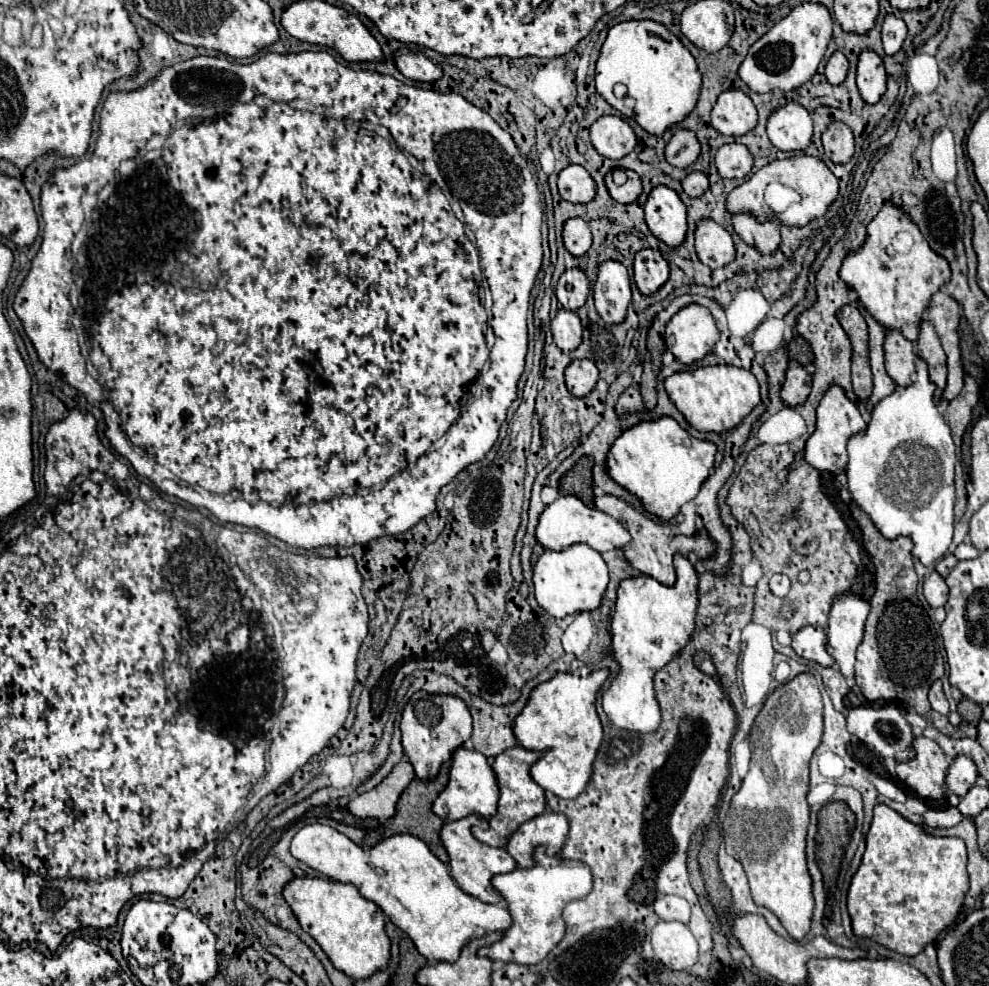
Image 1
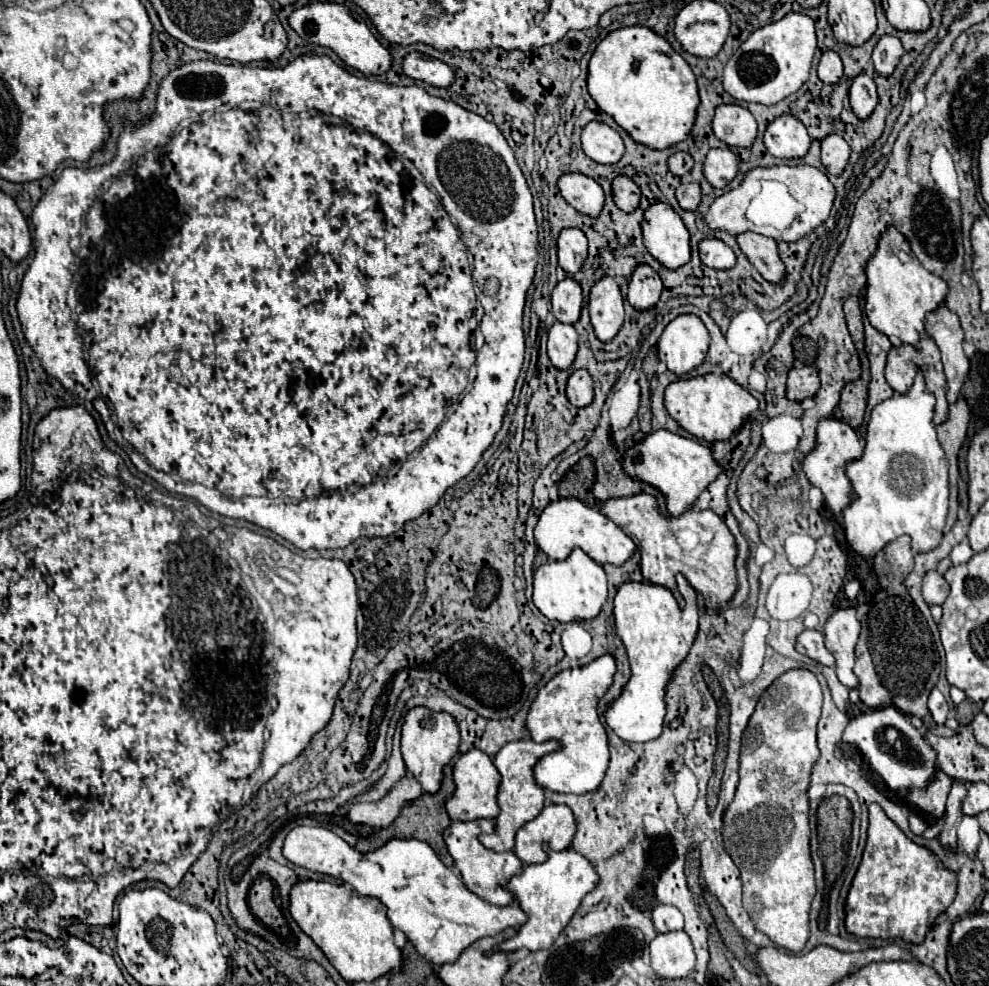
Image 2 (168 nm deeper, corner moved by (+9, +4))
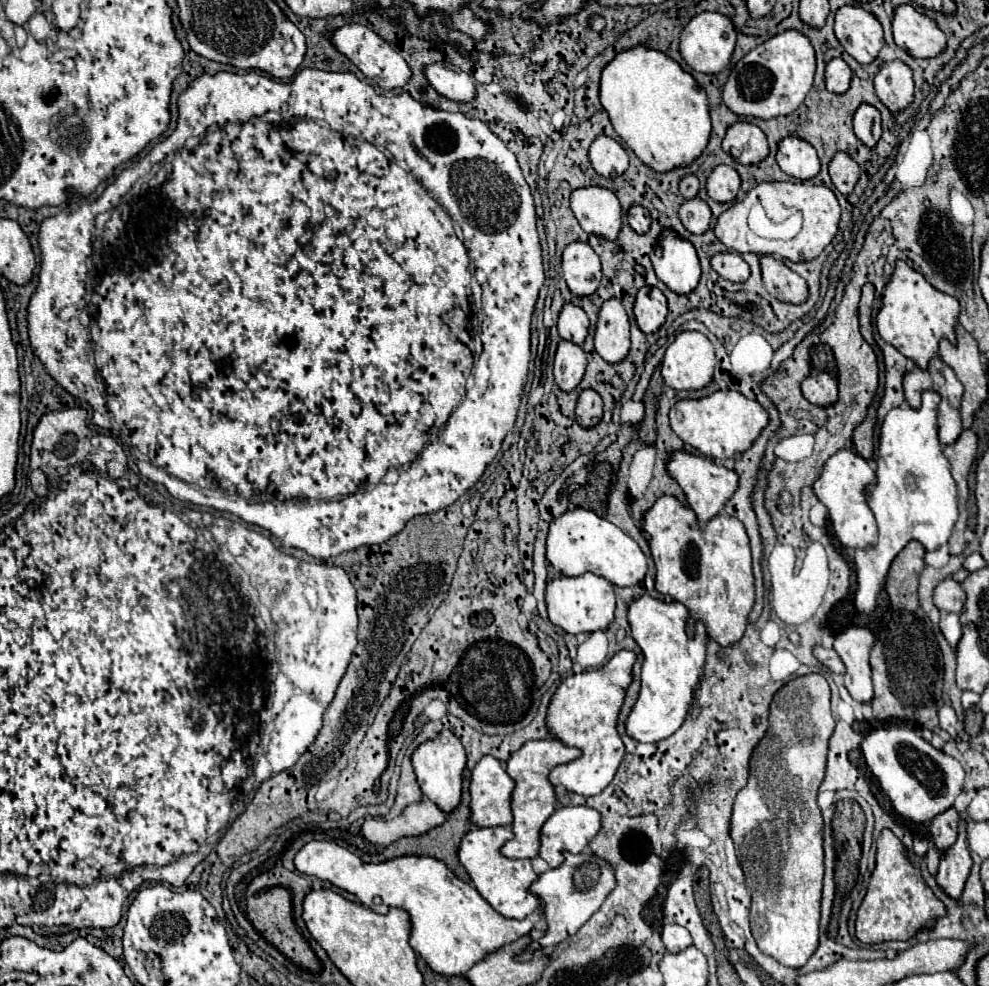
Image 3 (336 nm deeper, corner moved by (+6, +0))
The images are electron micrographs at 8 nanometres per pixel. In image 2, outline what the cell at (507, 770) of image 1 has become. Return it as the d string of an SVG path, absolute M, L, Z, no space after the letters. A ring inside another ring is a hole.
M532 738L508 742L496 756L494 756L494 766L498 768L502 782L500 782L500 792L498 792L498 804L500 804L500 816L496 818L496 830L494 834L480 836L480 842L496 852L506 852L514 848L514 836L516 832L530 820L534 820L540 810L544 808L544 788L540 788L534 780L534 766L536 762L554 750L560 750L560 742L548 740L548 742L534 742Z

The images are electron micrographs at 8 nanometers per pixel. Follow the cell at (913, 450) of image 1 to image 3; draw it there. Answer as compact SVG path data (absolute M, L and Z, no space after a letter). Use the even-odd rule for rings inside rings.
M925 390L923 402L919 408L911 408L907 404L893 408L887 412L881 424L879 450L877 450L877 480L865 488L867 504L873 510L879 526L879 538L875 544L855 550L855 572L857 572L857 590L855 590L855 606L859 612L873 612L877 604L877 594L885 584L885 572L889 570L891 560L897 552L909 542L917 540L925 546L925 550L935 550L947 544L947 538L957 522L957 488L951 478L949 460L941 452L941 444L937 438L937 392Z

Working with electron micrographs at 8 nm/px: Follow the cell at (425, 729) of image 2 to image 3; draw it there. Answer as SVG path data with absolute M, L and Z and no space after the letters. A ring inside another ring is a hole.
M443 730L435 738L419 744L411 756L411 762L413 762L417 782L423 790L423 796L435 802L439 810L449 814L449 810L453 810L453 806L457 806L457 802L461 800L461 778L463 778L463 770L467 762L465 750L459 738L451 730Z

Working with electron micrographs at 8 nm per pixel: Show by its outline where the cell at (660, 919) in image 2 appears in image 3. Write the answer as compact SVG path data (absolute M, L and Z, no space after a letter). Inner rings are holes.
M665 924L661 930L663 936L663 944L669 952L677 952L683 950L685 946L691 944L691 934L687 928L679 926L679 924Z

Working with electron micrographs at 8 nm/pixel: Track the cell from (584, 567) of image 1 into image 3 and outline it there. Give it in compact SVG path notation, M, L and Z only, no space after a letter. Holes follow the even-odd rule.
M585 572L581 576L561 576L547 584L545 604L547 604L549 620L569 634L605 630L613 620L613 610L615 610L613 584L603 576L591 572Z

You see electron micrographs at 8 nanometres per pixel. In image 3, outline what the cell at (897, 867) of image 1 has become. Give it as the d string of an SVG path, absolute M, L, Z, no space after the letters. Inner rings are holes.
M881 830L877 838L877 860L871 874L867 894L857 910L855 936L863 944L881 944L887 940L911 940L929 920L941 918L947 914L945 904L933 894L925 884L923 874L915 868L909 858L903 842L891 832Z

